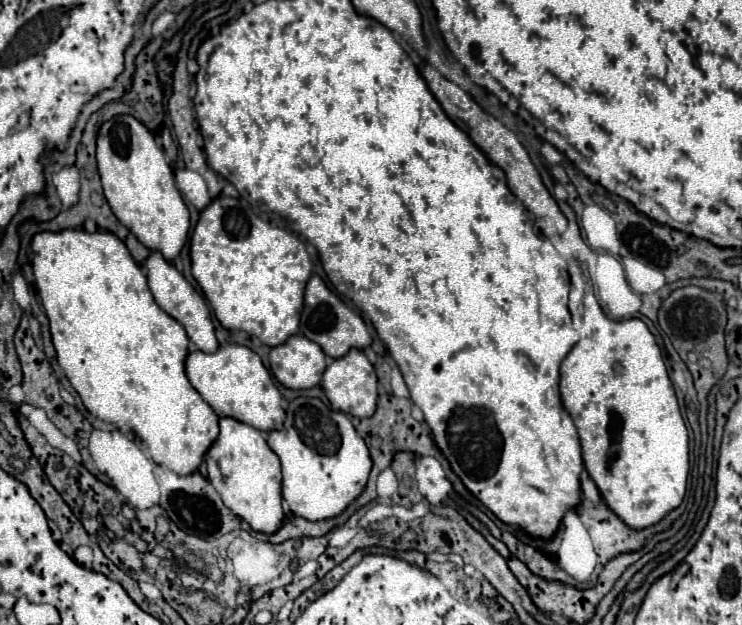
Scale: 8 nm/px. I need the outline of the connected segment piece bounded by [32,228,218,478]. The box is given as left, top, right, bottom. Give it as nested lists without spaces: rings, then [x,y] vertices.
[[[64,228],[60,232],[38,232],[32,238],[32,272],[34,272],[34,280],[36,280],[36,288],[38,288],[38,296],[42,300],[44,312],[48,316],[50,322],[50,334],[52,334],[52,344],[56,348],[56,360],[60,364],[60,368],[64,370],[64,374],[68,376],[70,384],[74,386],[74,390],[80,394],[86,410],[106,422],[114,422],[122,434],[133,436],[130,438],[132,442],[138,444],[143,452],[150,458],[152,466],[154,466],[154,478],[156,478],[156,466],[166,466],[166,470],[172,470],[180,476],[188,476],[194,470],[198,470],[202,456],[206,454],[206,450],[210,448],[210,444],[216,440],[218,436],[218,416],[214,414],[214,410],[202,400],[202,396],[194,390],[194,386],[188,382],[186,374],[184,374],[184,360],[188,354],[188,346],[190,340],[182,328],[180,322],[176,322],[172,316],[168,316],[152,298],[152,292],[146,284],[146,276],[144,270],[140,268],[140,264],[130,256],[126,244],[112,232],[108,230],[96,230],[96,232],[86,232],[82,228]]]

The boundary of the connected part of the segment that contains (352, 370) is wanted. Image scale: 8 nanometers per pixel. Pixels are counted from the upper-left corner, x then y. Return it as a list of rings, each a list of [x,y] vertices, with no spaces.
[[[352,348],[346,356],[336,358],[322,376],[322,388],[332,404],[332,408],[352,414],[352,416],[372,416],[376,410],[378,400],[378,384],[376,384],[376,372],[374,366],[368,362],[366,354],[358,348]]]

